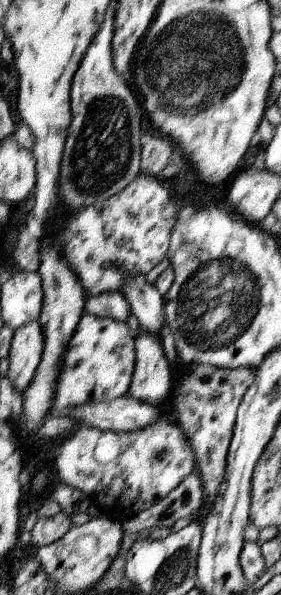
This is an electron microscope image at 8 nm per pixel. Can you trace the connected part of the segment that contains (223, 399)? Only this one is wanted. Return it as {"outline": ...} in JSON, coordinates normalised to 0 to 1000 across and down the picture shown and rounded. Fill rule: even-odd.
{"outline":[[[705,612],[669,630],[623,639],[616,676],[633,713],[694,761],[694,785],[715,802],[733,847],[751,850],[804,795],[804,766],[829,733],[843,691],[907,625],[883,618],[815,622],[747,612]]]}

